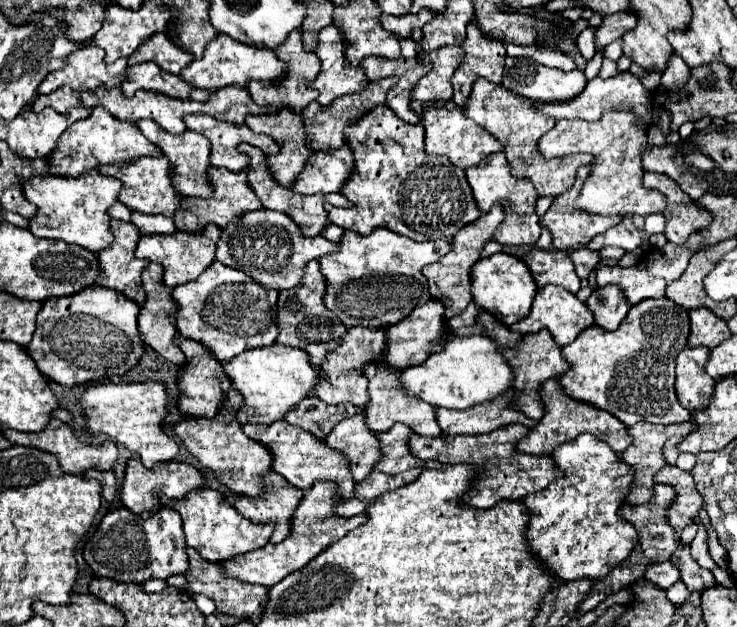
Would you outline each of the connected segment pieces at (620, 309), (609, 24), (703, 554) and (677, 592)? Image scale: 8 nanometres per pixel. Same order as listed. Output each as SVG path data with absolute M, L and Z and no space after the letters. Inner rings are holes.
M616 286L598 288L586 300L586 306L590 308L590 312L594 312L594 326L604 328L608 332L618 328L618 324L630 310L630 304L624 300L622 292L618 292Z
M616 12L610 16L604 16L602 24L596 28L596 50L606 48L610 42L618 40L622 34L630 32L636 26L636 16L630 12Z
M695 518L695 523L698 524L699 529L691 543L690 552L702 568L711 571L716 566L716 563L712 560L708 552L708 535L701 521L696 519L699 518Z
M678 580L672 588L668 588L666 590L666 596L670 598L670 602L674 602L674 604L682 604L682 602L686 602L688 600L688 596L690 596L690 590Z

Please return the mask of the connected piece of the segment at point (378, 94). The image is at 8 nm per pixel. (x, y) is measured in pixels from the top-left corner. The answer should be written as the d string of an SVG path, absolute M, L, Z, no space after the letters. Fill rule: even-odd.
M382 78L376 82L370 82L364 92L356 92L356 94L346 94L342 98L336 98L330 106L320 106L318 102L310 102L302 112L302 120L306 124L306 144L310 144L310 148L314 150L326 150L326 148L342 148L344 140L342 140L342 130L350 124L354 124L356 120L360 120L364 114L368 114L374 106L380 106L386 102L386 92L392 88L392 84L396 84L394 78Z

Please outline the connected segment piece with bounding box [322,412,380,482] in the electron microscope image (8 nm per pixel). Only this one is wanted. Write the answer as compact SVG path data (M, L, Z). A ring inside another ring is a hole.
M362 412L336 424L334 432L330 432L330 436L326 436L322 442L346 456L354 482L360 482L364 476L368 476L374 468L374 462L380 460L378 438L372 430L368 430Z

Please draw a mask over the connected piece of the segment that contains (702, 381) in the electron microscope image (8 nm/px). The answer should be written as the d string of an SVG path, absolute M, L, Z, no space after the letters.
M684 348L676 360L676 394L678 402L694 412L710 404L714 392L714 378L704 372L708 360L706 348Z

